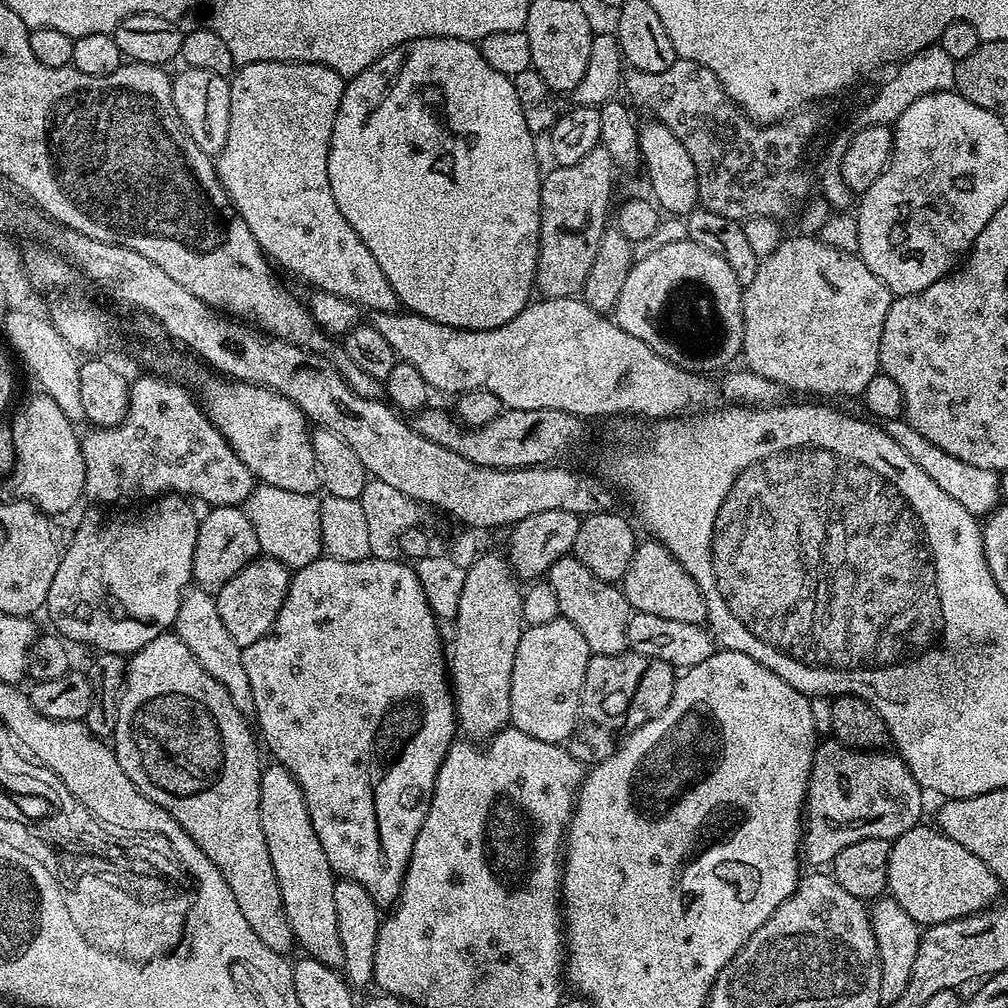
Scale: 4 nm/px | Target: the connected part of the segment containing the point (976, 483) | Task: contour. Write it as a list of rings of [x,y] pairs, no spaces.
[[[903,418],[887,421],[886,431],[890,438],[894,438],[894,442],[898,442],[898,446],[902,446],[902,450],[906,450],[906,455],[913,460],[914,466],[920,467],[929,478],[934,478],[937,486],[944,493],[950,494],[954,502],[970,510],[972,516],[987,517],[988,513],[993,512],[1001,503],[1001,473],[982,470],[982,466],[970,466],[970,462],[962,462],[962,458],[954,458],[954,454],[946,454],[946,450],[934,446],[934,442],[930,442],[928,438],[922,438],[922,434],[918,434]]]

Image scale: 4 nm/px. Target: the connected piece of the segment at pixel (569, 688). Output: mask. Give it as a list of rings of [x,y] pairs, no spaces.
[[[557,618],[525,627],[518,642],[518,654],[514,654],[514,674],[510,678],[511,727],[522,730],[522,734],[530,734],[530,738],[538,738],[538,742],[563,745],[576,729],[576,719],[580,713],[580,695],[584,689],[589,659],[586,638],[582,638],[582,633],[578,626],[574,626],[574,622]]]

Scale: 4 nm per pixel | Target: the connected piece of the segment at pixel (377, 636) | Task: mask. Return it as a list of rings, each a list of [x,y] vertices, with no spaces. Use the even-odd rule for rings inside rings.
[[[324,554],[320,559],[310,562],[310,566],[302,566],[291,573],[288,593],[282,602],[282,610],[278,610],[274,626],[266,635],[258,638],[258,642],[242,650],[242,666],[246,666],[250,690],[254,690],[255,727],[262,740],[264,735],[264,740],[272,751],[271,759],[286,766],[286,770],[294,774],[298,786],[302,786],[302,798],[306,798],[310,822],[314,822],[314,834],[318,834],[318,842],[322,842],[326,862],[330,862],[337,877],[358,882],[358,886],[366,886],[370,898],[379,906],[392,906],[400,899],[404,875],[408,869],[410,854],[414,850],[414,838],[418,838],[418,830],[422,830],[422,822],[428,813],[436,775],[449,746],[458,736],[456,702],[446,671],[446,648],[445,645],[444,648],[440,645],[440,628],[436,624],[440,625],[438,617],[432,612],[416,569],[411,563],[400,558],[338,561]]]

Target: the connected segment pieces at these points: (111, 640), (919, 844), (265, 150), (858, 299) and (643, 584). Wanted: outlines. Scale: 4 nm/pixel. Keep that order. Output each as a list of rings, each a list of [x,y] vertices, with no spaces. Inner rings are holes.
[[[165,494],[155,502],[149,503],[144,512],[144,520],[135,520],[132,516],[120,512],[117,516],[111,516],[108,510],[92,510],[84,516],[84,521],[76,528],[76,533],[72,536],[72,541],[68,544],[68,549],[63,549],[58,574],[54,574],[54,582],[50,582],[50,594],[46,605],[46,613],[52,619],[52,624],[57,633],[63,636],[65,641],[76,644],[89,644],[100,652],[119,652],[121,654],[131,654],[139,652],[146,642],[154,642],[154,638],[165,635],[175,625],[178,606],[182,602],[185,592],[188,591],[193,583],[192,563],[194,562],[194,546],[198,542],[198,530],[200,529],[201,517],[196,516],[196,512],[191,508],[193,505],[187,499],[181,498],[175,494]]]
[[[921,822],[915,828],[906,830],[897,840],[891,841],[887,887],[891,899],[896,900],[898,906],[902,906],[902,910],[906,910],[906,914],[910,914],[910,918],[914,918],[921,926],[950,922],[954,918],[982,912],[997,903],[1002,896],[1002,882],[990,871],[986,862],[982,862],[982,858],[974,858],[974,854],[970,854],[966,846],[958,846],[958,842],[946,838],[946,834],[942,834],[939,828],[927,828],[926,824]]]
[[[254,62],[243,65],[230,83],[230,134],[214,163],[221,186],[228,192],[238,214],[242,214],[246,226],[250,226],[250,234],[254,234],[264,255],[281,269],[284,267],[313,284],[313,289],[338,294],[338,298],[346,298],[361,309],[369,308],[372,314],[397,311],[401,303],[394,294],[394,286],[386,282],[386,274],[374,262],[374,254],[366,250],[362,238],[342,218],[342,210],[338,210],[338,202],[334,202],[330,190],[330,138],[342,102],[345,77],[321,64]]]
[[[815,235],[812,236],[792,236],[789,238],[781,239],[780,245],[774,249],[769,256],[761,259],[760,265],[758,266],[758,274],[754,274],[754,282],[750,282],[744,289],[744,347],[742,349],[742,360],[745,360],[747,371],[757,372],[762,378],[770,378],[770,382],[778,382],[781,389],[788,390],[793,388],[796,392],[809,392],[809,397],[812,398],[826,398],[822,396],[856,396],[856,398],[863,397],[866,386],[870,386],[870,378],[874,378],[880,372],[880,339],[882,338],[882,326],[886,322],[886,310],[890,310],[892,301],[894,299],[892,291],[885,286],[885,284],[879,280],[872,271],[870,271],[863,260],[860,259],[859,255],[853,254],[851,251],[842,248],[831,248],[826,246],[819,240]]]
[[[648,538],[637,543],[630,570],[626,570],[622,587],[624,596],[633,610],[642,614],[658,614],[658,618],[670,618],[674,622],[694,622],[704,624],[708,618],[706,602],[690,574],[654,539]]]

